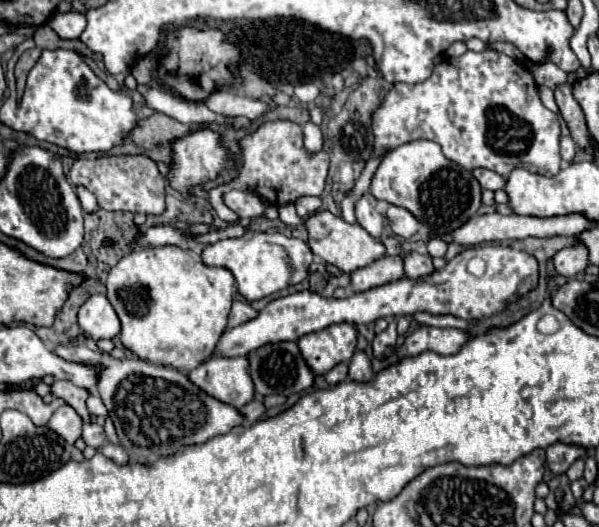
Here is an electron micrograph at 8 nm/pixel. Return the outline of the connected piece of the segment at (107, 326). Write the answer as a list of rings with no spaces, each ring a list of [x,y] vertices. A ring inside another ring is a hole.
[[[91,295],[77,313],[79,327],[95,341],[113,339],[121,331],[119,317],[105,295]]]

